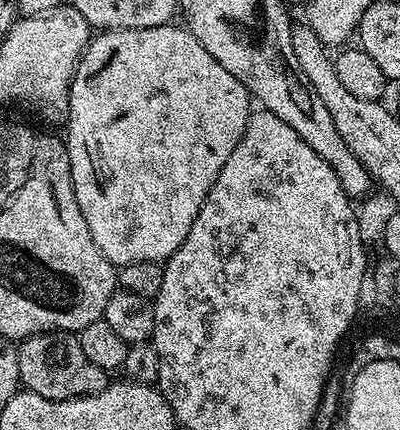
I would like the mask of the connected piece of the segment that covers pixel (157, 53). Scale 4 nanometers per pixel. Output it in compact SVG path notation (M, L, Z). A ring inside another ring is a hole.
M167 25L164 27L145 27L144 29L120 29L119 31L103 30L91 38L86 46L78 67L74 70L70 86L70 112L64 124L64 142L70 158L72 169L72 185L76 193L76 205L80 205L80 213L84 213L84 221L88 221L88 233L92 233L92 241L108 257L115 268L132 265L136 261L152 261L165 264L167 259L184 245L184 237L188 237L188 229L192 229L192 221L196 221L196 213L200 213L200 205L204 205L206 195L212 189L220 169L224 169L224 161L232 157L232 149L244 137L244 129L252 114L250 94L196 41L191 31L185 26Z

